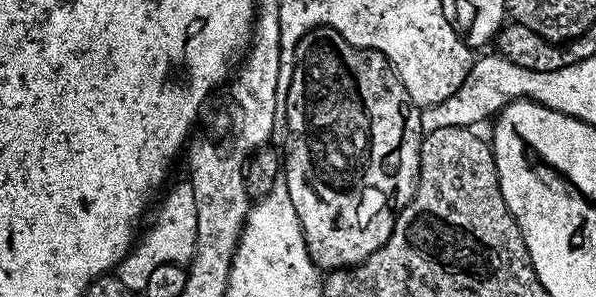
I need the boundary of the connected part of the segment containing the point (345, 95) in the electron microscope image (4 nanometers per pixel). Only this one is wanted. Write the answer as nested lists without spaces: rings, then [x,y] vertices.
[[[320,25],[318,29],[310,29],[295,48],[295,70],[289,83],[287,95],[288,111],[288,139],[285,144],[285,184],[289,191],[289,199],[293,199],[293,208],[297,210],[297,219],[303,228],[305,247],[313,259],[313,263],[320,271],[332,269],[346,269],[352,265],[359,265],[366,257],[373,255],[389,239],[395,226],[395,220],[401,210],[413,199],[415,188],[419,186],[419,152],[423,146],[425,136],[422,129],[413,127],[413,106],[407,98],[403,80],[396,75],[395,70],[384,53],[372,49],[358,49],[351,45],[335,29],[328,25]]]

